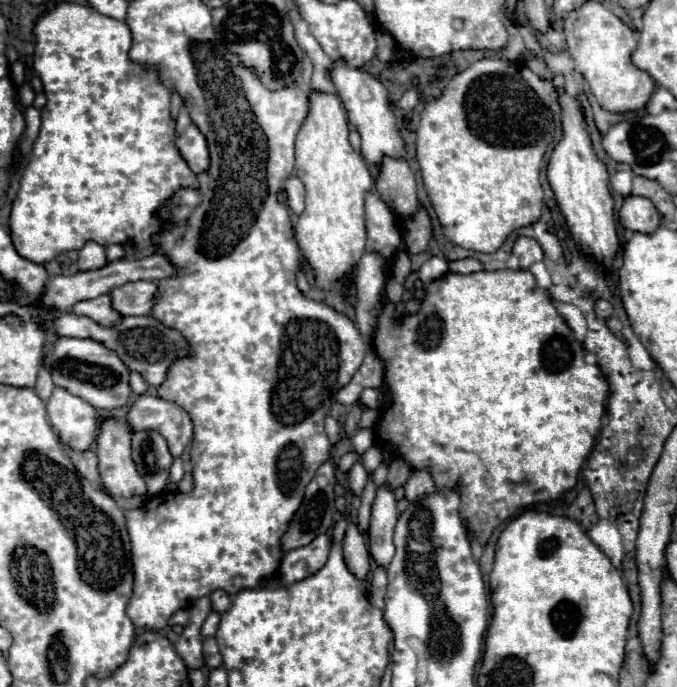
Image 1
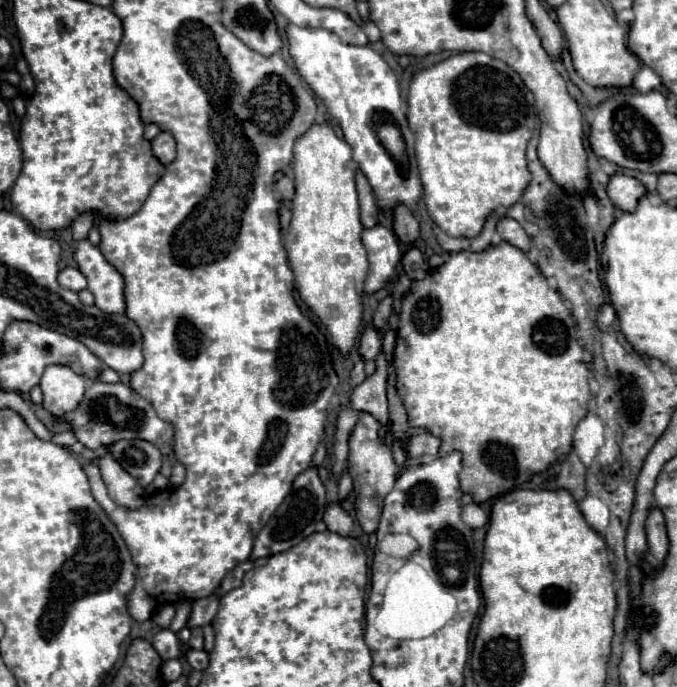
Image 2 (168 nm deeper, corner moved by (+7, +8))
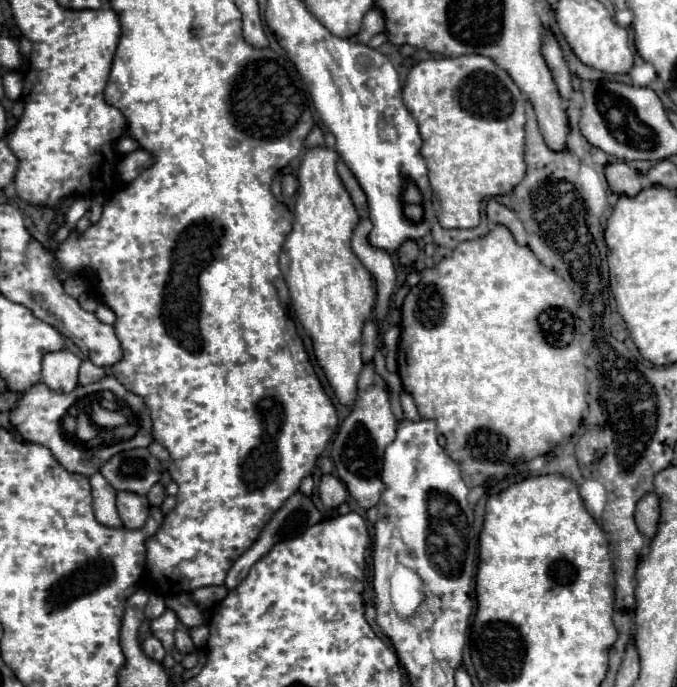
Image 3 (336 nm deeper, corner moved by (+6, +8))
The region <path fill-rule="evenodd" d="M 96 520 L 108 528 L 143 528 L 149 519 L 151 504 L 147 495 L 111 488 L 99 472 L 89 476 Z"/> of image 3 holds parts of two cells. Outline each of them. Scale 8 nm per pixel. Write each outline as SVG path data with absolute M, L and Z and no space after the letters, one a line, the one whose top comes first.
M99 472L89 476L89 484L93 497L93 512L96 520L108 528L122 528L123 521L117 514L117 490L111 488L106 478Z
M117 491L116 507L123 527L130 530L143 528L149 519L151 504L147 495L130 491Z

